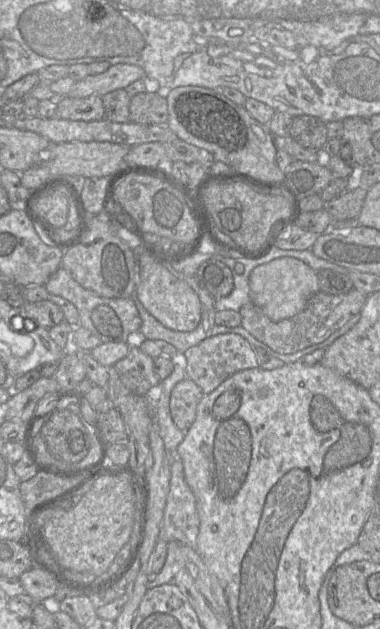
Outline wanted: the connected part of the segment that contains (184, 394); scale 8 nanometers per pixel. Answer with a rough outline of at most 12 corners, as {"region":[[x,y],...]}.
{"region":[[188,377],[173,388],[171,417],[183,432],[203,396]]}

